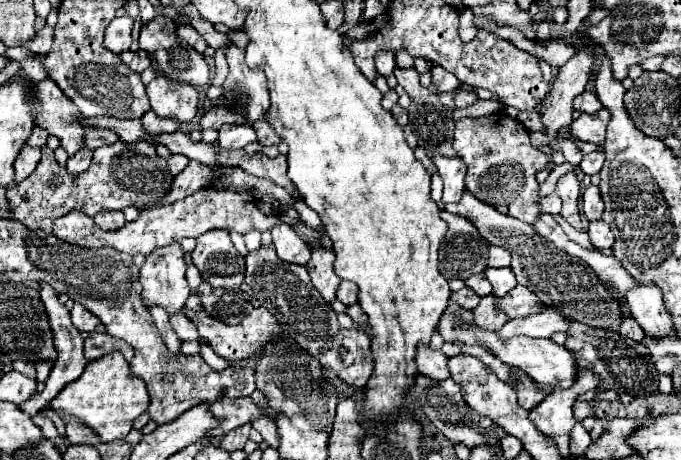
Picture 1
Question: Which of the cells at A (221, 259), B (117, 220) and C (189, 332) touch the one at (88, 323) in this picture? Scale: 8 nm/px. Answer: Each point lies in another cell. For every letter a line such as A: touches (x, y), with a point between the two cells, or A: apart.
A: apart
B: apart
C: apart

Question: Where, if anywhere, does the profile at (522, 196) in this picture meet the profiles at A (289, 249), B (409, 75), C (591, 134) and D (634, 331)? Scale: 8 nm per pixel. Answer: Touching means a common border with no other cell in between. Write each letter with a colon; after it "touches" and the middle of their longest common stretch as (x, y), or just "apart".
A: apart
B: touches (453, 131)
C: apart
D: apart

